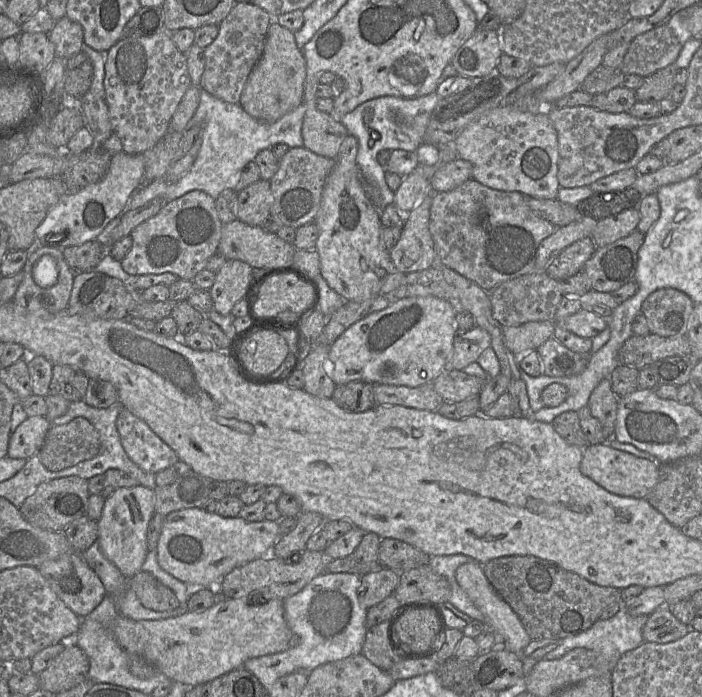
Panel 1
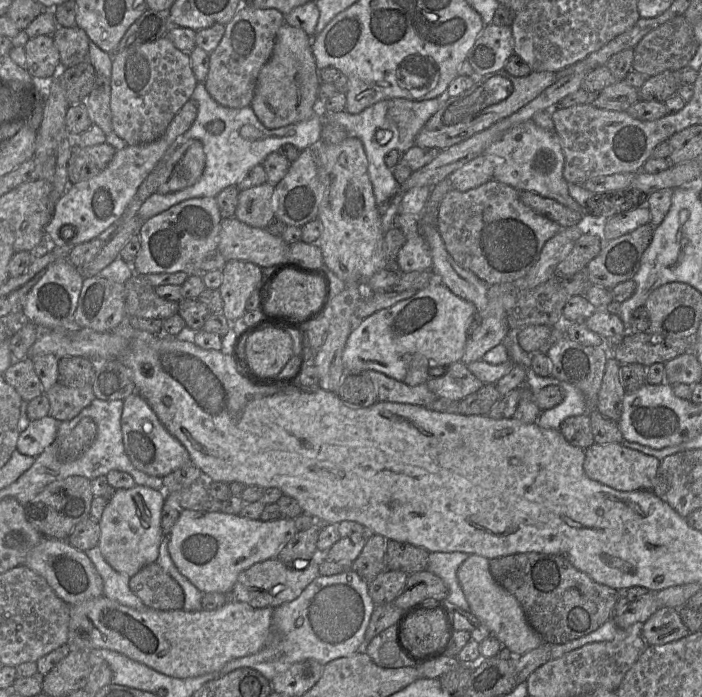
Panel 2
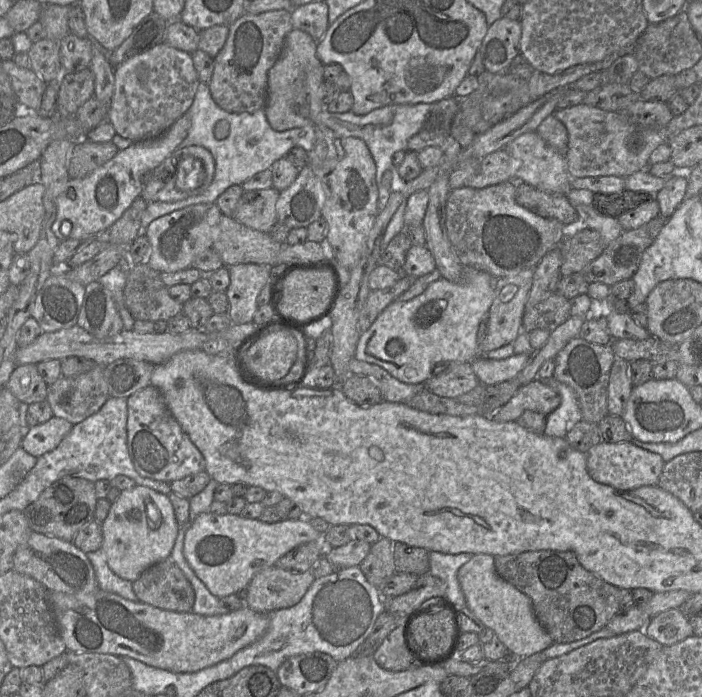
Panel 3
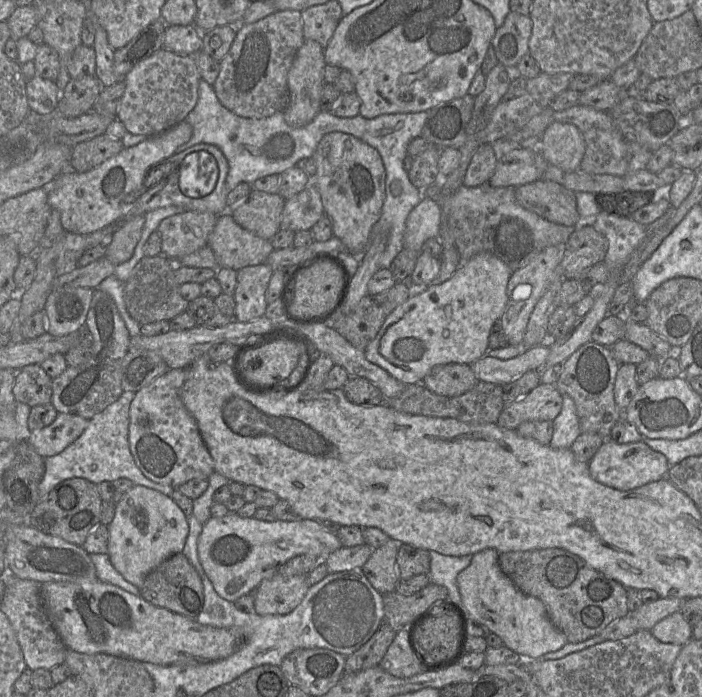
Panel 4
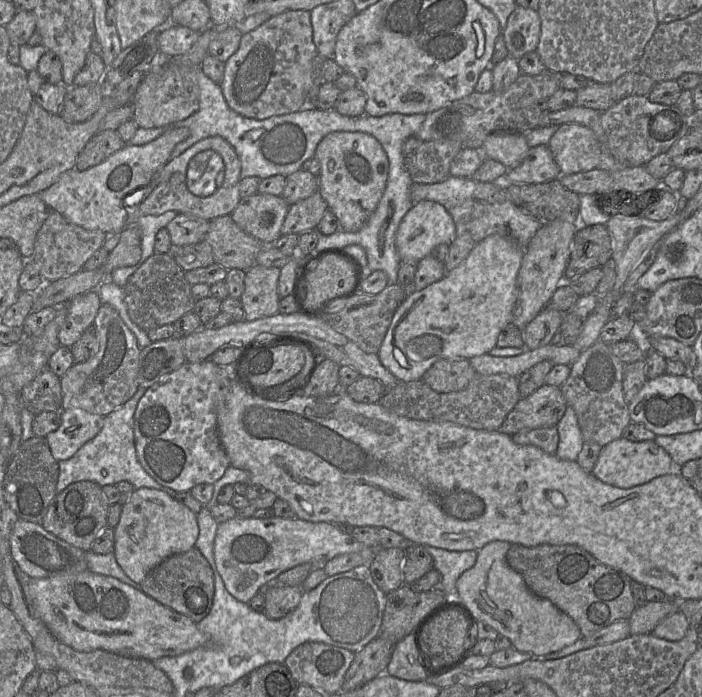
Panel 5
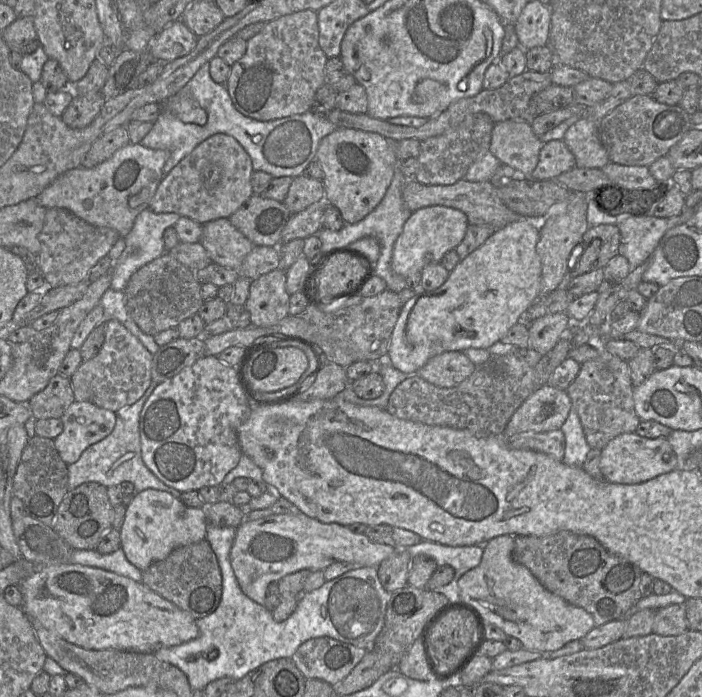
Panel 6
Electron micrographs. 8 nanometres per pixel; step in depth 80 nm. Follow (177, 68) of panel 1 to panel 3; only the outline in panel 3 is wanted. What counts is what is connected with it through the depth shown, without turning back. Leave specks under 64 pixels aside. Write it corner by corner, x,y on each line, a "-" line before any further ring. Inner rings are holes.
166,42
114,67
114,78
108,121
117,135
133,143
157,138
165,133
192,106
200,83
191,54
175,49

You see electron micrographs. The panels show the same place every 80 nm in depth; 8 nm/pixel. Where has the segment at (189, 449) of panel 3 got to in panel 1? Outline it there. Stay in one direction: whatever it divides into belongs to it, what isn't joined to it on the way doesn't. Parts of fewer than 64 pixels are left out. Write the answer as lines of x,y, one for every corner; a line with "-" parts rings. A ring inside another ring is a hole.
121,409
116,426
125,452
143,470
156,474
179,460
176,452
128,409

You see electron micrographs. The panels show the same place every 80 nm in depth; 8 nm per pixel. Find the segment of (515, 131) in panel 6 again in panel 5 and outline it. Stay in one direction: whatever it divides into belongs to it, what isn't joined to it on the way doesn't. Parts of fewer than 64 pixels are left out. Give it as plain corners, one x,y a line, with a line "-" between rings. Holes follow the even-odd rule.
499,132
490,134
480,148
483,158
500,162
508,169
519,166
530,147
524,134

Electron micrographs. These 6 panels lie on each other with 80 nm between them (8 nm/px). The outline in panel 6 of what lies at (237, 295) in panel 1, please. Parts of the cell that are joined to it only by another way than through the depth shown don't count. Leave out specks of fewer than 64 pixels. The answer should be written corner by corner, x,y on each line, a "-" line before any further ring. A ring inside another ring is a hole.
281,269
272,270
252,280
245,308
250,313
251,325
271,327
289,315
290,294
286,290
286,274

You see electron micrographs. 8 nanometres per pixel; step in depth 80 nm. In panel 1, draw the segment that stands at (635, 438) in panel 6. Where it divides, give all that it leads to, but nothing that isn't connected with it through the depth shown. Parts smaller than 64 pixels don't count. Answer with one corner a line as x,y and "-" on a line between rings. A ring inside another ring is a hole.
605,442
597,445
588,445
584,448
580,471
612,494
645,499
657,483
659,462
653,462
617,450

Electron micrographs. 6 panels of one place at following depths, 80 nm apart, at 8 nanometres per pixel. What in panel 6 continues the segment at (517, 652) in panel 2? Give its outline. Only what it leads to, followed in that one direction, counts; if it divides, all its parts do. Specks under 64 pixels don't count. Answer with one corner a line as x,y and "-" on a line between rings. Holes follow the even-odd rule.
501,535
492,538
484,545
476,545
476,546
483,546
483,555
481,561
478,566
467,571
460,577
457,583
458,593
455,595
458,595
464,601
473,605
481,613
486,623
494,624
497,627
501,628
508,636
512,636
520,640
523,645
523,648
526,650
538,651
538,652
552,652
563,647
568,642
574,640
581,640
589,631
591,631
595,627
592,616
583,608
574,606
565,601
560,596
557,596
552,592
550,592
549,590
547,590
544,586
542,586
542,584
533,576
533,574
525,566
516,563
512,559
512,550
514,547
514,543
515,543
515,536

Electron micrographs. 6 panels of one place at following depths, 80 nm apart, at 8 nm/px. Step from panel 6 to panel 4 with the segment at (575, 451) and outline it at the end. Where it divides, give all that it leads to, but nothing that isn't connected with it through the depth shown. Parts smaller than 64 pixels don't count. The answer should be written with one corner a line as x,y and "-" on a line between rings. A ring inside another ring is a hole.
561,394
561,396
563,399
562,409
552,421
553,436
550,446
555,449
570,449
582,431
573,400
567,394

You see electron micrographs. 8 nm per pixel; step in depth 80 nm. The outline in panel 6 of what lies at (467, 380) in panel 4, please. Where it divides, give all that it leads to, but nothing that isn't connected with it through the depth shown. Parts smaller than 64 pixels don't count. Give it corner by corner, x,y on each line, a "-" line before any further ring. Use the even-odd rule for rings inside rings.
446,351
431,357
415,374
437,387
452,388
474,370
475,365
462,351

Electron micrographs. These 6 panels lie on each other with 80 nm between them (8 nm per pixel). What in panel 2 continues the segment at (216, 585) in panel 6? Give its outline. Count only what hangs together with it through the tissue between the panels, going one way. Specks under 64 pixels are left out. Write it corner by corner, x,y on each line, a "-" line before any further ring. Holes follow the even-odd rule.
156,562
132,576
129,587
148,608
164,611
183,609
185,597
182,587

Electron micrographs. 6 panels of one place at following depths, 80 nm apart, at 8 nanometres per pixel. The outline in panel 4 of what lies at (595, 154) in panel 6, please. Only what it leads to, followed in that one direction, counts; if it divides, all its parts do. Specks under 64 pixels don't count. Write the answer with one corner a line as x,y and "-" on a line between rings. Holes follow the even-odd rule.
552,121
547,126
547,128
543,131
542,135
538,139
538,145
534,147
539,150
543,158
549,164
554,165
555,167
559,168
564,173
577,171
585,152
585,143
579,130
574,125
560,123
556,121

